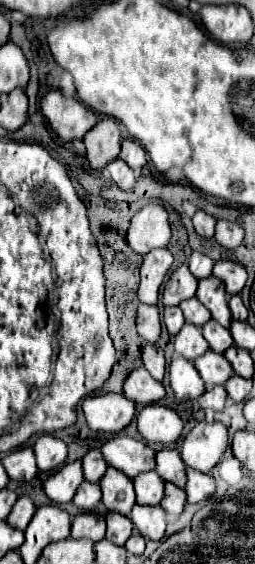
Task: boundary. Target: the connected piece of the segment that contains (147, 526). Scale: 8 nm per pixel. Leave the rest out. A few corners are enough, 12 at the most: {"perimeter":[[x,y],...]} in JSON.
{"perimeter":[[134,505],[130,521],[146,539],[162,541],[166,513],[160,505]]}

